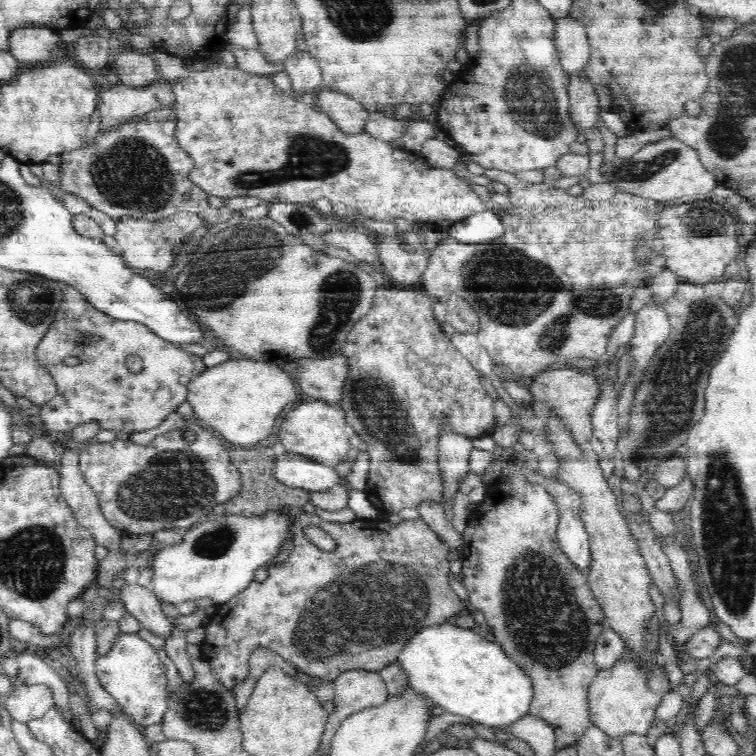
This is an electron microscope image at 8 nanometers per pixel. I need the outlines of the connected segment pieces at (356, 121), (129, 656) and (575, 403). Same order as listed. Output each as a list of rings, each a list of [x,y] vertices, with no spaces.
[[[321,88],[314,102],[316,109],[328,115],[345,133],[362,133],[370,119],[370,112],[362,104],[342,92]]]
[[[121,632],[113,640],[112,648],[104,656],[96,658],[96,674],[101,686],[112,695],[125,714],[145,727],[159,724],[167,711],[167,680],[163,661],[156,652],[157,649],[136,632]]]
[[[562,366],[562,370],[546,370],[538,374],[538,376],[526,382],[528,390],[532,395],[532,404],[523,406],[516,403],[514,408],[514,416],[510,424],[501,426],[497,429],[493,436],[496,444],[510,448],[516,442],[520,441],[521,434],[531,434],[538,432],[540,436],[544,436],[544,425],[552,410],[559,412],[559,417],[563,418],[567,428],[574,433],[576,443],[589,444],[592,437],[592,408],[598,403],[601,394],[600,386],[596,382],[596,378],[592,374],[578,374],[576,370],[570,370],[570,366]]]

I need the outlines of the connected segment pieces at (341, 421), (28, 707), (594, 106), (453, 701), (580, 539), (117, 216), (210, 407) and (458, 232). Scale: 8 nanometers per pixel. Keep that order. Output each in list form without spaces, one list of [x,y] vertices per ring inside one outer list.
[[[319,398],[310,399],[295,406],[281,423],[278,435],[285,452],[300,453],[308,460],[314,460],[329,467],[335,467],[354,454],[349,441],[351,431],[341,405],[330,405]]]
[[[45,684],[18,685],[6,694],[3,713],[7,712],[13,720],[27,723],[44,716],[54,705],[53,692]]]
[[[578,72],[570,75],[570,84],[567,95],[570,99],[572,121],[581,132],[592,128],[598,122],[598,113],[602,108],[598,105],[598,95],[593,84],[588,83],[586,77],[580,77]]]
[[[453,621],[426,627],[420,631],[397,656],[399,667],[404,670],[408,684],[414,685],[419,692],[426,693],[446,712],[466,716],[474,722],[489,727],[503,727],[527,715],[531,700],[534,698],[534,683],[530,675],[516,666],[516,662],[498,643],[480,640],[480,635],[472,630],[458,627]]]
[[[536,474],[534,482],[543,485],[551,496],[558,501],[560,520],[558,530],[555,532],[557,543],[563,554],[569,558],[580,573],[586,575],[590,570],[592,553],[590,553],[590,539],[584,528],[584,523],[577,518],[579,511],[579,498],[569,488],[565,488],[556,478],[542,478]]]
[[[166,107],[166,108],[163,108],[160,110],[150,111],[147,113],[142,113],[138,116],[134,116],[129,121],[122,122],[120,125],[116,126],[116,128],[112,128],[112,130],[106,130],[106,131],[110,131],[110,134],[98,134],[98,136],[96,136],[96,138],[94,138],[94,144],[90,144],[90,146],[88,146],[88,148],[84,148],[84,150],[70,150],[68,152],[63,152],[61,154],[62,160],[60,163],[60,171],[62,171],[62,188],[61,188],[61,190],[62,191],[66,190],[66,193],[75,194],[75,195],[80,196],[80,198],[83,198],[84,200],[86,200],[86,202],[88,202],[88,204],[90,204],[91,208],[96,208],[96,210],[100,210],[100,212],[105,212],[114,221],[124,219],[127,217],[154,221],[154,220],[160,220],[162,217],[172,216],[172,214],[176,213],[176,212],[190,212],[190,213],[198,213],[198,214],[202,213],[202,211],[206,210],[206,208],[208,208],[208,206],[209,206],[208,201],[207,201],[208,197],[209,197],[209,193],[204,192],[204,189],[200,188],[199,185],[196,185],[194,183],[194,181],[192,181],[191,173],[192,173],[192,170],[194,170],[195,160],[192,160],[192,157],[188,156],[188,153],[184,152],[183,149],[180,148],[178,141],[175,139],[175,128],[176,128],[177,124],[178,124],[178,117],[176,115],[176,112],[171,107]]]
[[[234,358],[231,361],[204,369],[188,383],[187,401],[194,409],[195,421],[218,430],[227,444],[250,446],[270,436],[270,430],[276,426],[278,416],[285,406],[298,398],[295,377],[283,371],[279,363],[270,365],[265,361],[248,358]]]
[[[491,209],[466,216],[449,228],[449,236],[466,244],[487,243],[504,234],[504,225],[498,213]]]

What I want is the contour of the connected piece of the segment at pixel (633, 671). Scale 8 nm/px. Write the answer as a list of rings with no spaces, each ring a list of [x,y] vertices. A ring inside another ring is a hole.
[[[628,654],[628,662],[616,662],[612,668],[599,670],[594,676],[588,690],[589,719],[592,726],[612,737],[646,734],[656,720],[660,701],[668,692],[670,684],[658,666],[652,670],[652,676],[648,676],[646,670],[638,670],[632,662],[632,654]]]

